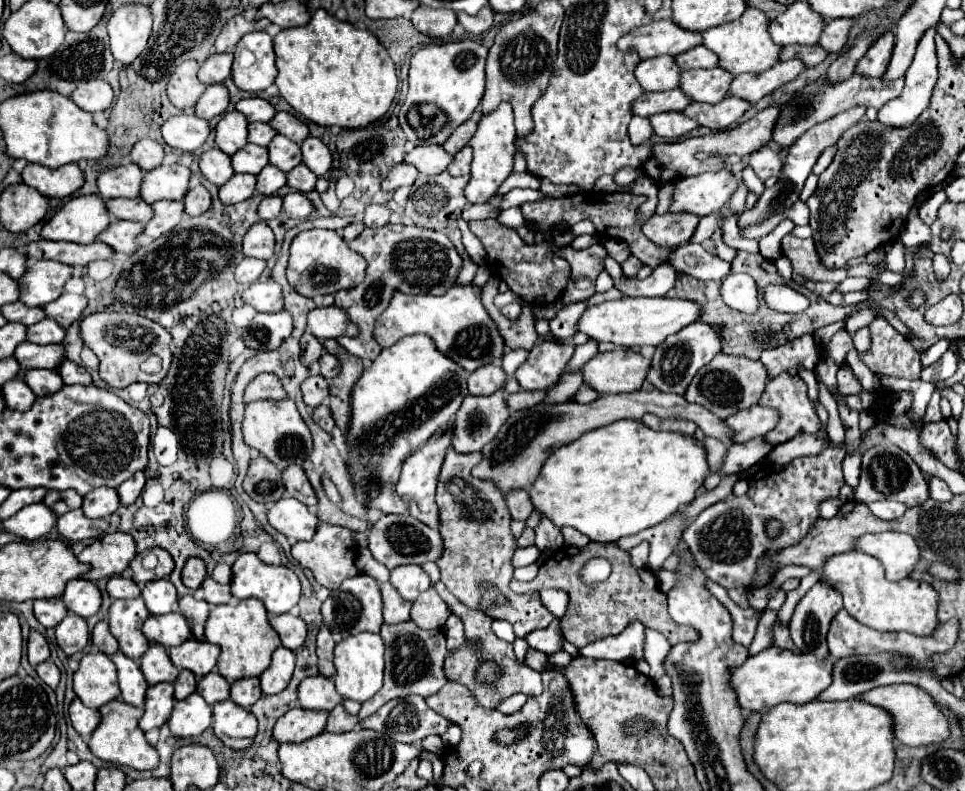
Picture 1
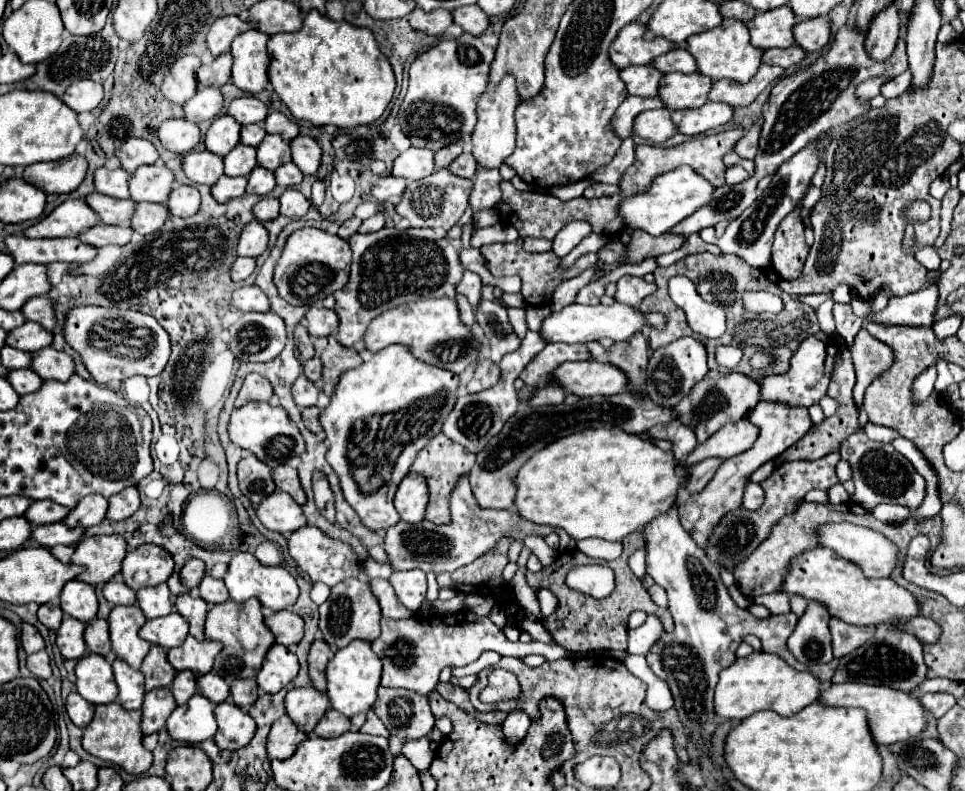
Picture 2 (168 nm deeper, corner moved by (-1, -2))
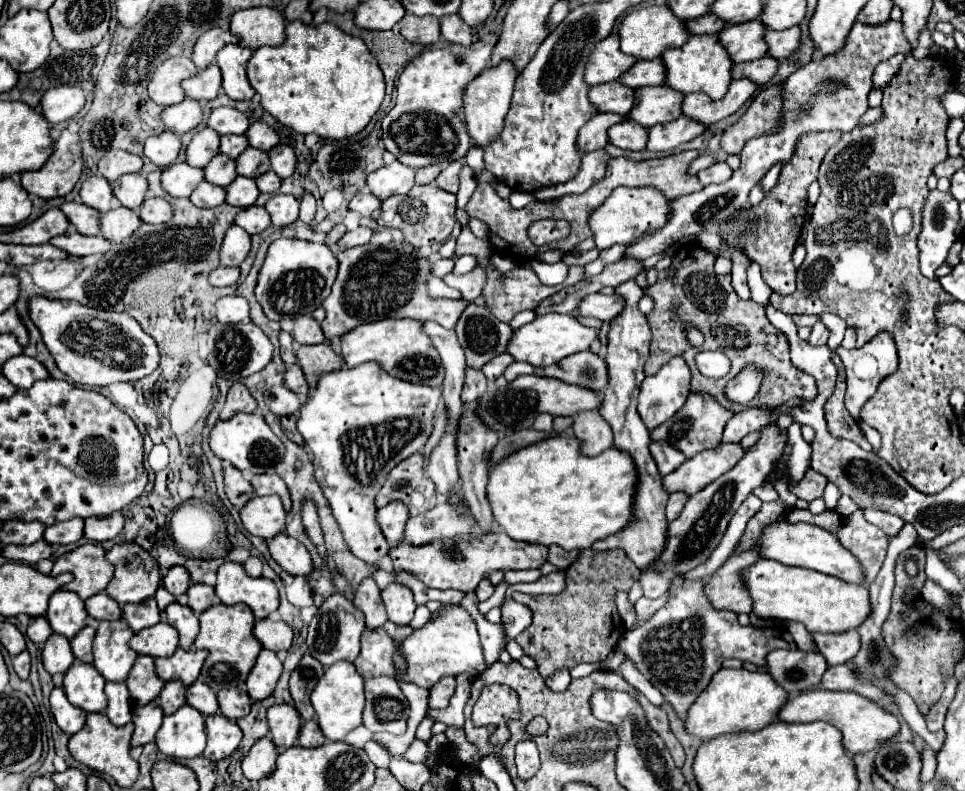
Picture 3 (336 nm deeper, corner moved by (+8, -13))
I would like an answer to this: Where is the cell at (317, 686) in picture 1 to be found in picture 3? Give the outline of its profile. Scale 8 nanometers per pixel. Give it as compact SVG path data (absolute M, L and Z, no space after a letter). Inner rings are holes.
M291 704L271 706L267 718L269 718L269 738L273 740L279 752L297 744L297 736L299 736L299 728L303 726L303 720Z

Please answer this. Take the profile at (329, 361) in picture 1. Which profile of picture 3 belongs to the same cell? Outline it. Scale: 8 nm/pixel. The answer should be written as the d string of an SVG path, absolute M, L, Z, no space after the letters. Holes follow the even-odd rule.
M297 364L285 368L285 386L295 394L307 394L309 392L309 386L307 386L307 380L303 376L303 370Z

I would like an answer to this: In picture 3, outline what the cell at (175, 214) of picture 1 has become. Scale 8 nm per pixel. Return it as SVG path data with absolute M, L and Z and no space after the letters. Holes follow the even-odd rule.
M123 206L101 214L101 236L107 238L109 242L123 242L139 226L141 226L141 220L139 220L137 212L127 210Z

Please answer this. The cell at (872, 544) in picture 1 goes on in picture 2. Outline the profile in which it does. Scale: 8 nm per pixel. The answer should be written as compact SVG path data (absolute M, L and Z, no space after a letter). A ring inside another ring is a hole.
M832 523L832 525L820 527L818 537L820 537L822 547L828 547L828 549L836 551L840 557L854 561L856 565L862 567L864 575L874 577L874 579L890 577L896 563L898 563L898 547L888 537L884 537L882 533L866 529L866 527L858 527L852 523Z

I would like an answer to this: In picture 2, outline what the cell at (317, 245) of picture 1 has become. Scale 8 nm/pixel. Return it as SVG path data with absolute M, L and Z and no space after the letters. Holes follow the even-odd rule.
M304 227L292 233L284 245L284 253L276 265L274 281L278 293L292 305L316 305L324 297L342 289L350 279L352 265L352 249L338 235L330 235L326 231Z

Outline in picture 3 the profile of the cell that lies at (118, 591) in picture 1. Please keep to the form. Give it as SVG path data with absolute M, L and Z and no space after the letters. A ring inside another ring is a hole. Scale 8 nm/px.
M99 592L87 598L85 608L89 616L93 616L95 620L119 620L121 618L121 606L115 600L111 600L105 592Z

